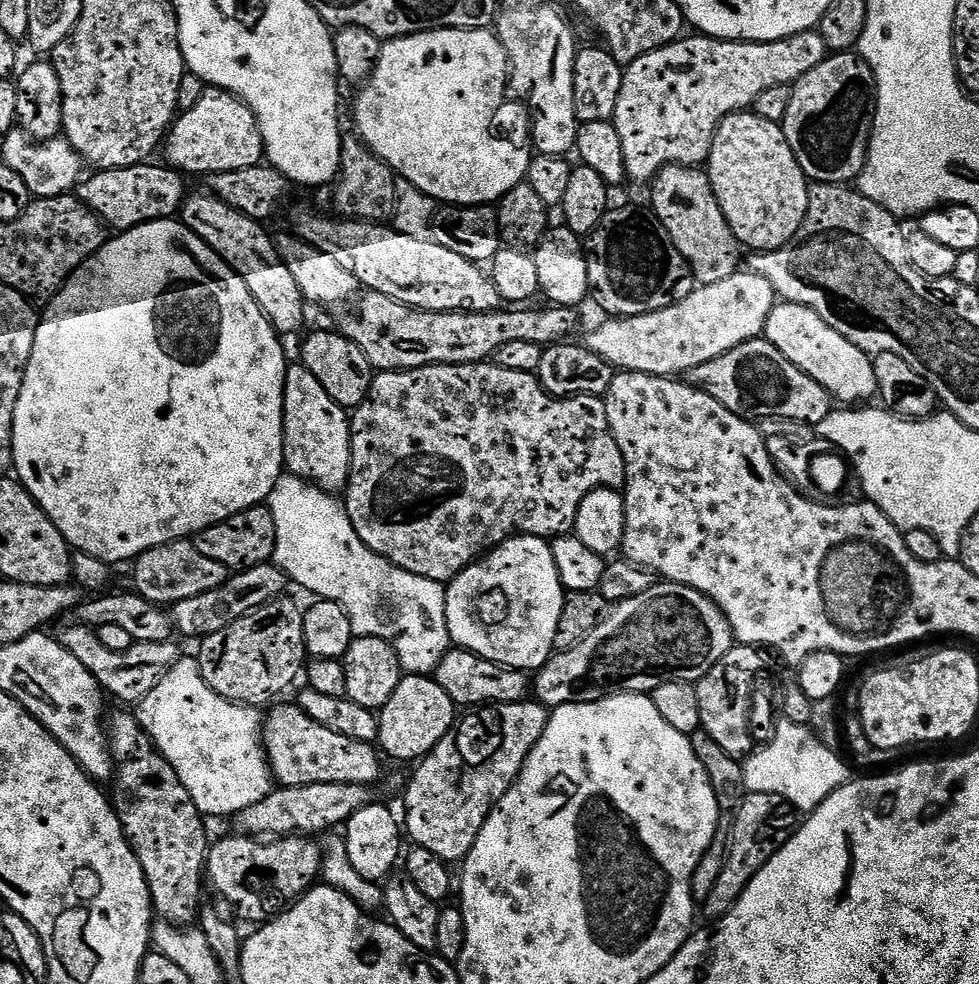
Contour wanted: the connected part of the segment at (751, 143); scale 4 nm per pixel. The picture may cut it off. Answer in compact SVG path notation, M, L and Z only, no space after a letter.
M752 110L734 112L727 116L718 126L716 136L712 140L706 171L718 198L718 206L730 230L745 249L753 248L751 251L756 254L775 252L784 244L788 244L794 234L798 234L808 213L810 181L796 161L794 150L790 150L790 142L786 142L786 134L780 124L757 116Z

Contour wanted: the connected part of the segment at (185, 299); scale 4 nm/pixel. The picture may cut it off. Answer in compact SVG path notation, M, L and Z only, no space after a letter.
M176 218L151 220L123 229L113 235L116 236L113 240L112 237L105 239L102 247L72 272L59 292L47 301L48 309L39 317L34 350L14 406L12 463L15 475L76 552L90 554L110 566L116 566L119 560L135 561L137 556L154 546L195 537L231 516L263 505L286 468L284 383L290 360L284 357L281 337L265 318L264 311L256 307L250 290L235 272L228 270L217 276L208 272L204 276L195 258L187 256L176 241L176 236L185 235L185 232L183 223Z

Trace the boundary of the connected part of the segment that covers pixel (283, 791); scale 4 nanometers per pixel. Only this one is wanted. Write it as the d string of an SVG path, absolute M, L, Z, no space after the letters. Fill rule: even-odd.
M311 784L310 786L290 786L289 788L276 786L266 798L262 798L262 802L254 802L254 806L236 813L234 817L235 831L239 835L249 838L257 838L256 836L264 836L260 838L283 838L297 834L312 834L308 832L324 834L329 830L339 829L348 823L348 819L354 811L352 792L354 792L354 788L350 784Z

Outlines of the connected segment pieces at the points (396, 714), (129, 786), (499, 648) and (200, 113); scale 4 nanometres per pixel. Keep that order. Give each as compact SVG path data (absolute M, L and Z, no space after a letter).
M405 675L401 679L400 684L394 690L394 694L384 704L384 707L378 712L378 728L380 724L380 744L379 747L389 752L396 760L412 760L419 761L432 751L432 747L436 745L442 737L444 737L449 728L452 727L458 716L458 706L450 698L450 694L446 694L446 690L442 690L442 686L431 675L413 676Z
M131 711L114 713L112 721L107 721L106 735L110 741L110 751L115 764L116 789L110 792L110 799L115 807L116 817L120 819L120 825L124 828L124 837L134 850L144 871L155 915L161 921L177 926L191 925L201 911L200 891L206 888L210 839L208 840L207 834L204 833L205 817L194 806L186 786L182 786L170 762L166 762L166 758L156 749L151 738L144 735L144 728Z
M514 536L496 545L479 562L473 562L457 574L446 588L446 622L448 638L455 647L478 654L504 668L535 673L554 655L554 634L558 634L558 618L566 590L554 566L552 545L543 536Z
M209 87L196 100L189 112L177 115L166 139L162 153L167 167L181 173L193 172L201 178L218 172L255 168L265 159L264 143L256 115L231 92Z

